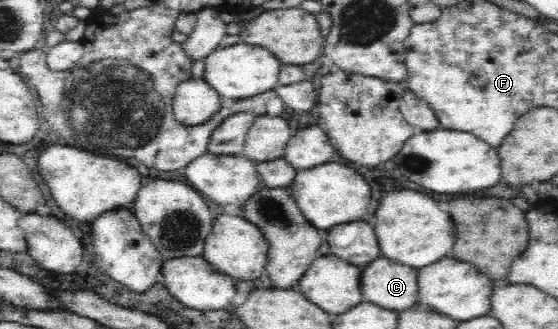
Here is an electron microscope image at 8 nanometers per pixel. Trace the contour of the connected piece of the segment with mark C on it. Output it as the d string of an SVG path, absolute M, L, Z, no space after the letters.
M377 258L361 272L363 302L383 306L387 310L407 310L417 302L417 270Z

